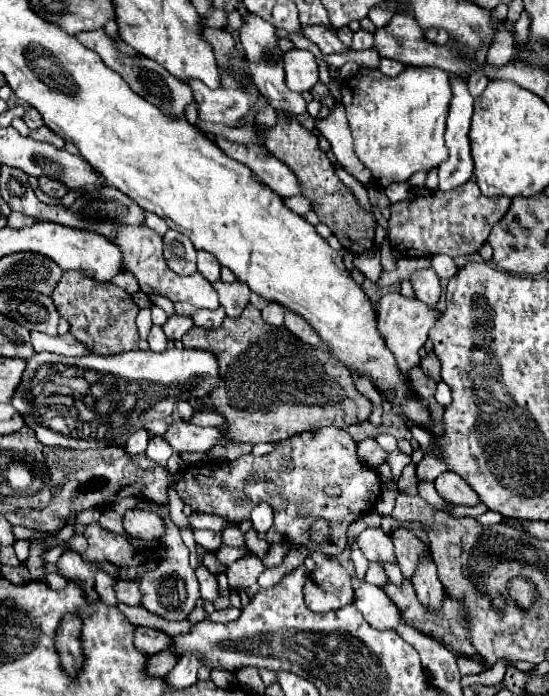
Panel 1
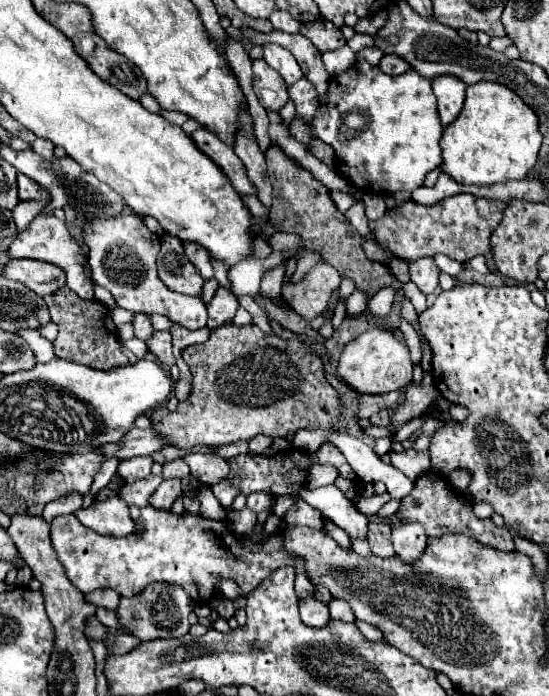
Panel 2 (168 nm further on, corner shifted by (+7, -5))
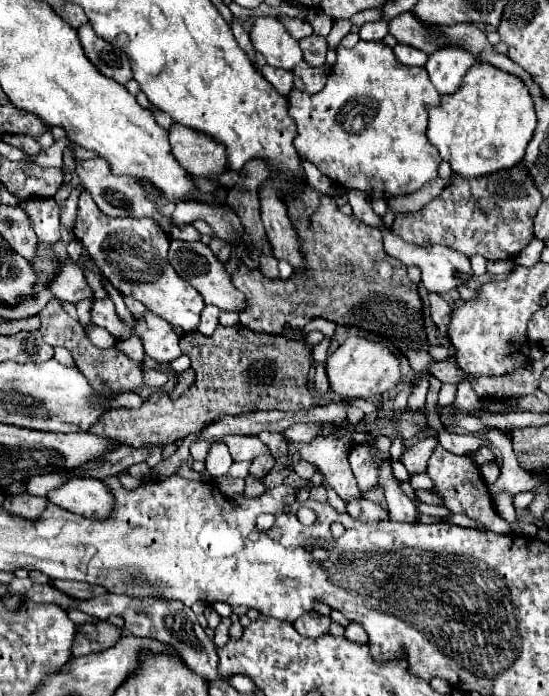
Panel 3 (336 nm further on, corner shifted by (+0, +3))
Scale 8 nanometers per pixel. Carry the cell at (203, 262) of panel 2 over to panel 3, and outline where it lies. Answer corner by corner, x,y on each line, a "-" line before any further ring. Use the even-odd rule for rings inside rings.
95,158
95,160
77,160
77,174
81,178
81,184
85,186
87,192
91,192
95,204
99,206
99,210
107,216
131,216
131,218
151,218
169,238
173,240
183,240
183,242
195,242
199,240
199,232
191,226
191,224
183,224
183,226
173,226
169,216
163,216
157,208
157,202
151,198
151,194
145,190
151,188
149,182
145,180
137,180
133,176
115,176
111,174
109,162
105,158

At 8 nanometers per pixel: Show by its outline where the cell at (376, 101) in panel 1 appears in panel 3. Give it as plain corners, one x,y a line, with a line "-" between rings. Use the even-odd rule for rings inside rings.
359,40
353,48
343,48
339,46
337,48
337,62
335,66
331,68
331,74
327,78
327,84
323,86
321,92
317,94
305,94
305,92
299,92
299,90
291,90
289,92
289,112
291,116
295,118
297,122
297,138
295,138
295,150
299,152
301,158
309,160
311,164
315,164
325,176
329,176
333,182
337,182
339,186
347,188
347,190
359,190
363,194
367,194
369,198
391,198
391,196
399,196
399,194
411,194
411,192
417,192
421,186
425,186
427,182
433,182
439,174
439,164
441,164
441,156
437,152
437,148
429,142
425,130
427,130
427,110
423,108
425,102
429,102
431,106
437,106
439,104
439,92
433,88
425,68
419,68
419,66
405,66
401,62
397,62
393,50
389,46
385,46
383,42
365,42
365,40

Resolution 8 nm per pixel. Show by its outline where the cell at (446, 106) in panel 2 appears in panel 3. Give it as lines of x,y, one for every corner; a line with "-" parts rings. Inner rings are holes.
439,48
429,54
425,70
439,94
449,94
459,88
465,72
475,64
475,58
465,48

